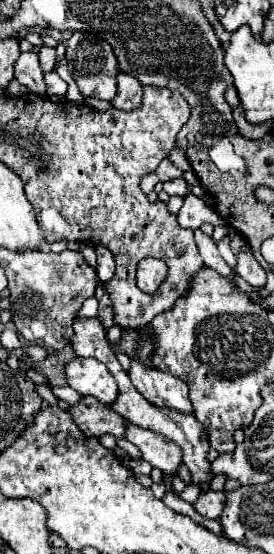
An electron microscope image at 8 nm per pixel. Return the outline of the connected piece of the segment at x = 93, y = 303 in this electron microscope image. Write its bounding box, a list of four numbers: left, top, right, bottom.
[77,296,98,318]

